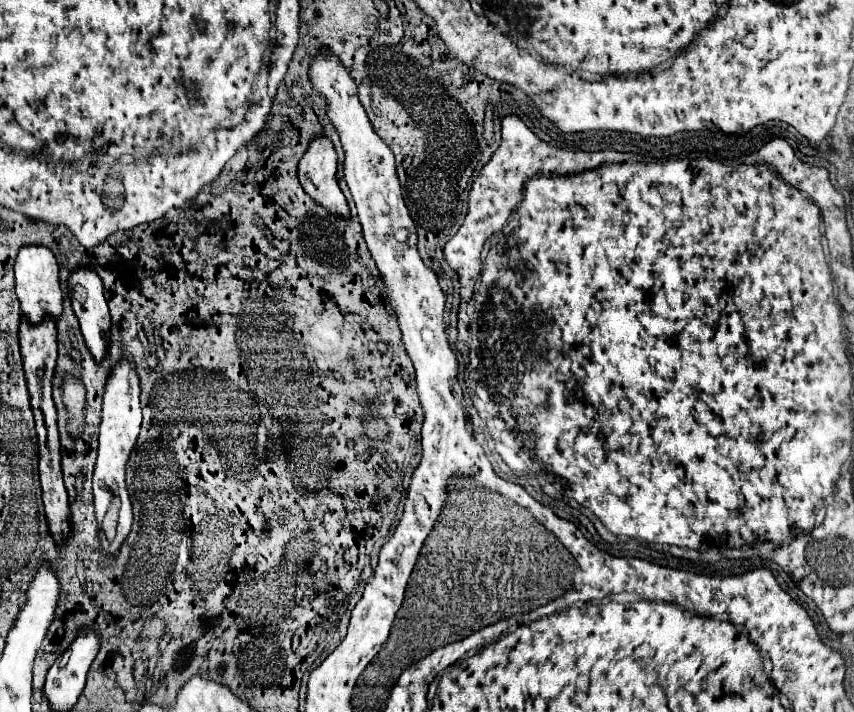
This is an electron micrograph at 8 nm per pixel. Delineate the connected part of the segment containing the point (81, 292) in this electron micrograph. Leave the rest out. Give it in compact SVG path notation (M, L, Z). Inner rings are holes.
M81 268L69 276L71 302L75 316L79 318L83 338L95 362L105 360L111 336L111 316L103 298L103 284L93 270Z

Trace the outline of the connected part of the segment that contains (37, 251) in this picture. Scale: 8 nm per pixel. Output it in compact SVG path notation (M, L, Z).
M43 246L21 248L15 262L15 282L17 282L17 298L21 302L21 314L29 324L41 324L47 316L53 320L59 320L63 316L59 264L49 248L43 248Z

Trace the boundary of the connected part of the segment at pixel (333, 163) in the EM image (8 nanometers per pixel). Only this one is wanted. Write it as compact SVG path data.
M319 136L299 162L299 182L305 192L331 216L349 220L349 206L337 182L337 152L329 138Z

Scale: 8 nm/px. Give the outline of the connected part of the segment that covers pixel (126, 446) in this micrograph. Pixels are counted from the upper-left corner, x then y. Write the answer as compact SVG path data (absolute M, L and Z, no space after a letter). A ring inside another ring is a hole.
M123 360L119 366L111 370L111 376L107 378L105 394L103 394L103 416L101 416L101 426L99 426L99 456L95 464L95 474L93 474L93 494L95 494L95 514L101 524L107 508L111 506L111 500L117 498L119 504L119 520L117 520L117 530L115 536L109 540L103 530L101 530L101 546L105 552L115 554L119 550L119 544L127 538L127 532L131 530L131 502L125 486L125 464L127 458L135 446L135 440L139 436L141 428L141 406L139 406L139 378L135 368L131 368L129 360Z

